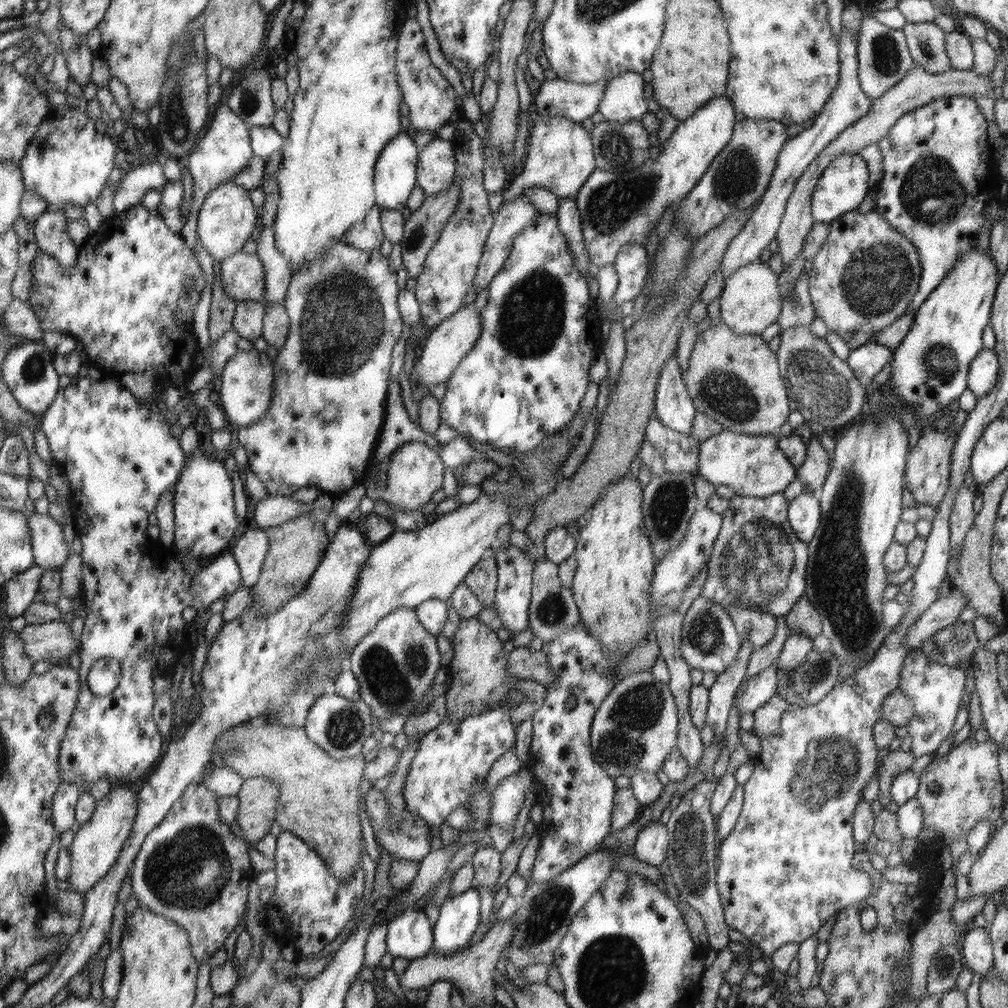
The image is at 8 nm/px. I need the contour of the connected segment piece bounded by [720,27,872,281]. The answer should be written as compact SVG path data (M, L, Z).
M842 27L838 43L842 48L841 54L841 79L838 86L834 88L833 94L829 96L825 109L820 115L815 117L814 124L809 129L804 129L800 134L787 140L779 158L777 168L773 172L772 182L769 188L762 195L760 203L749 214L749 219L744 227L731 240L724 254L721 263L721 276L726 281L727 278L739 268L751 264L761 258L762 252L766 250L770 242L776 238L785 208L795 184L799 181L800 175L808 168L808 165L817 157L819 152L828 146L844 129L850 127L854 122L858 122L870 111L872 100L864 94L858 76L858 34L850 34L846 27Z

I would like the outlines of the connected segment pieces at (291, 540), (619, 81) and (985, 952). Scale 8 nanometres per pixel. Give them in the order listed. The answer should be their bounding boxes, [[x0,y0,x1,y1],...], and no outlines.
[[252,512,330,614],[597,70,650,121],[959,927,993,976]]

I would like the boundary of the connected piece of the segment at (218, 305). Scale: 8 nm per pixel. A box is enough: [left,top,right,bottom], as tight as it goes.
[208,277,236,340]

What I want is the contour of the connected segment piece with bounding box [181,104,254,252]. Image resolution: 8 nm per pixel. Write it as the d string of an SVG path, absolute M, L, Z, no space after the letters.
M222 104L214 112L214 118L210 120L208 131L204 132L204 136L197 141L198 144L196 143L191 153L184 159L192 175L194 186L190 211L185 216L186 222L181 229L181 235L184 243L192 252L197 251L197 219L205 199L218 185L232 181L234 176L244 171L249 160L254 156L250 130L252 130L250 125L238 117L229 106Z

